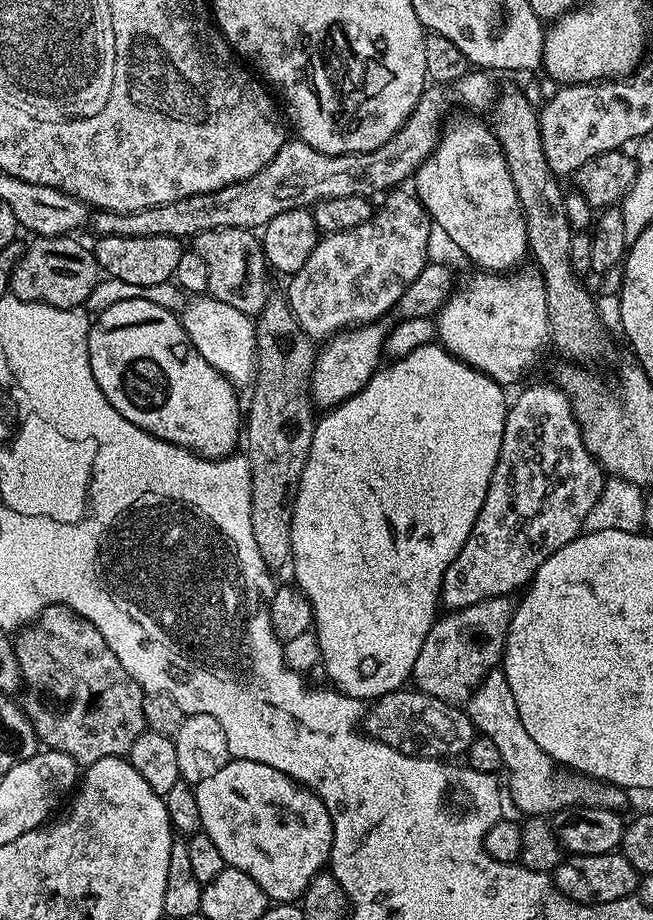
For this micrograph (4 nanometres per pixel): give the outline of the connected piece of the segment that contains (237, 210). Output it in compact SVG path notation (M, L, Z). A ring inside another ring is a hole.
M470 70L462 78L458 78L453 84L447 86L428 86L416 103L416 108L408 116L407 122L403 124L378 150L373 152L359 152L358 154L346 154L345 156L331 156L322 154L314 150L306 142L298 138L285 139L283 146L274 154L274 158L258 174L254 174L245 180L234 182L230 186L222 186L222 190L214 190L206 194L194 194L190 198L182 198L174 202L166 202L158 206L150 206L142 210L133 212L106 212L97 211L91 217L90 228L96 231L97 237L101 236L121 236L122 238L154 238L155 236L173 236L175 240L183 241L184 236L195 238L200 232L206 230L218 230L219 228L246 228L249 230L263 229L264 225L269 224L278 214L286 210L295 208L311 209L320 200L330 198L350 198L351 196L375 197L375 192L381 194L395 189L404 179L415 177L416 171L426 162L428 157L437 144L440 143L440 133L442 131L442 121L445 119L444 111L448 104L461 104L461 109L467 110L472 114L484 114L496 103L498 87L491 80L489 73L484 70Z

